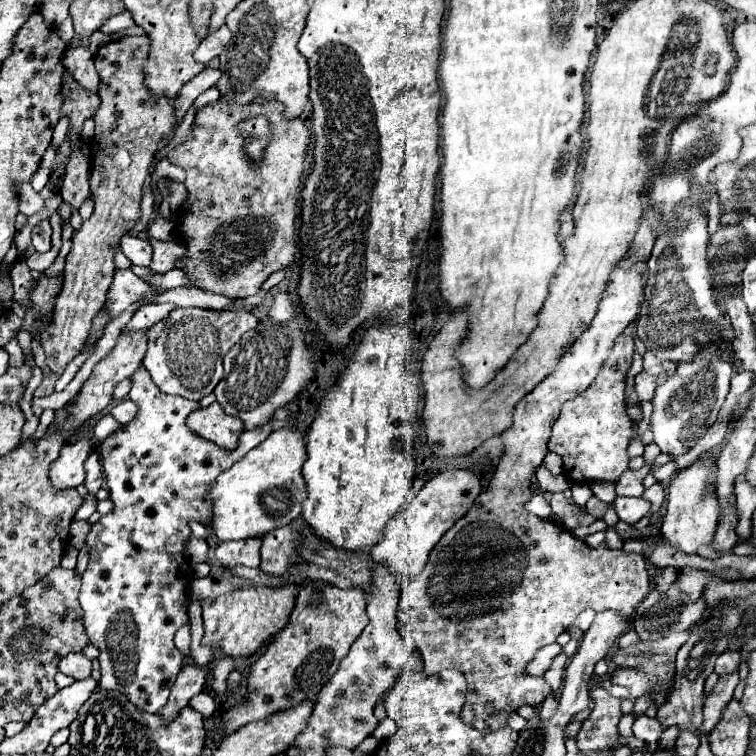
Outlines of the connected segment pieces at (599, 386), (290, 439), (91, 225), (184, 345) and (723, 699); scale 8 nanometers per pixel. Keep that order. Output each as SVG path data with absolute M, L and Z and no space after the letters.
M623 332L617 336L617 340L611 348L611 358L607 358L603 362L593 384L583 394L579 394L575 400L567 402L563 406L559 418L553 424L549 450L563 458L563 468L565 468L563 474L567 476L569 482L593 482L593 480L617 482L619 476L629 468L627 446L633 438L633 420L629 418L627 406L623 404L623 370L629 370L631 356L633 356L633 336L631 336L631 332Z
M277 428L259 446L249 450L239 462L225 470L213 484L213 534L219 540L243 540L249 536L265 536L267 532L293 522L301 514L301 504L307 496L307 486L301 476L301 466L307 458L305 434L299 428Z
M125 36L121 40L109 42L105 46L101 46L95 54L95 68L101 76L101 84L99 84L99 98L101 98L101 106L95 112L95 134L91 138L91 150L89 150L89 158L91 158L91 192L93 192L93 214L89 220L85 220L81 224L81 228L73 234L73 248L65 260L65 286L61 292L61 298L57 298L57 314L53 316L53 326L49 326L49 330L45 330L45 338L43 338L43 350L47 354L47 366L55 372L53 378L43 378L41 386L35 390L33 396L41 398L41 396L49 396L53 394L53 386L55 386L55 378L65 370L65 366L83 350L87 338L89 338L89 330L93 324L93 318L97 316L97 312L101 310L103 302L105 302L105 290L109 288L109 282L113 280L113 270L115 270L115 252L119 248L121 238L141 220L141 198L143 198L143 184L145 178L149 174L149 164L155 158L157 152L157 144L163 140L165 134L169 134L175 126L175 112L169 104L169 98L165 94L157 96L151 94L151 90L147 90L147 86L143 84L145 74L143 74L143 66L145 60L149 56L149 46L151 40L147 36Z
M175 308L167 318L145 330L147 354L143 358L143 366L163 392L201 400L213 392L217 382L223 378L223 356L253 326L257 326L257 318L247 312Z
M731 672L731 674L723 674L719 678L719 682L715 684L715 688L705 696L703 702L703 724L699 726L697 736L701 738L703 734L711 734L711 730L717 726L721 712L725 710L725 706L729 704L729 700L733 698L733 690L739 684L739 672Z

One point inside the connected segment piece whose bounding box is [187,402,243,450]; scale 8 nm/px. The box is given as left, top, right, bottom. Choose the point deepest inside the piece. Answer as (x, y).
(212, 423)

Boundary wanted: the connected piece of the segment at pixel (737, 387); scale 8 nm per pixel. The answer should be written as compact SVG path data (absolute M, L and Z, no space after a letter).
M739 372L739 374L735 374L731 378L731 390L729 390L727 400L725 400L719 414L725 414L725 410L729 410L729 406L733 406L733 402L737 402L737 394L741 394L741 392L745 392L745 390L749 390L753 386L751 380L753 380L751 372Z

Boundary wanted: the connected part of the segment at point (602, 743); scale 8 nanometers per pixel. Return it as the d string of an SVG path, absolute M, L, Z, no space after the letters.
M591 686L589 696L593 698L595 708L591 710L589 718L583 722L583 726L575 738L577 748L583 754L615 750L619 744L617 724L619 724L619 718L623 716L621 700L613 698L601 686Z

